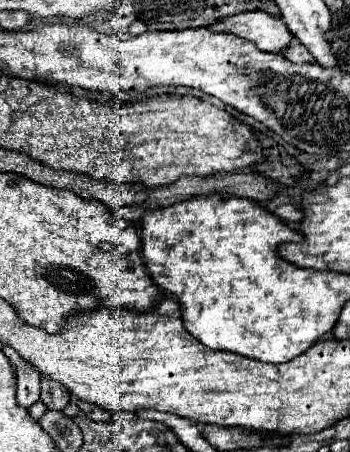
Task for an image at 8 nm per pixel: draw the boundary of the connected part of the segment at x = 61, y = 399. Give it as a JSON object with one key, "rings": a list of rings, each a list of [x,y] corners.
{"rings":[[[42,379],[42,395],[40,401],[48,407],[48,409],[64,409],[70,403],[70,391],[62,385],[58,385],[52,379]]]}

